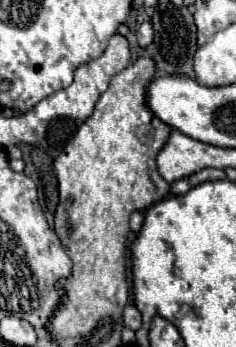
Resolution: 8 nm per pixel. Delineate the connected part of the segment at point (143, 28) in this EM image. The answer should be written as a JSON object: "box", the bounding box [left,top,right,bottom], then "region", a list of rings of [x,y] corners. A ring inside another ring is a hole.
{"box":[136,21,154,47],"region":[[[146,21],[146,23],[142,23],[140,25],[140,29],[136,31],[136,37],[138,37],[138,43],[140,43],[140,47],[148,47],[150,43],[152,43],[152,37],[154,37],[154,33],[152,33],[152,25]]]}

